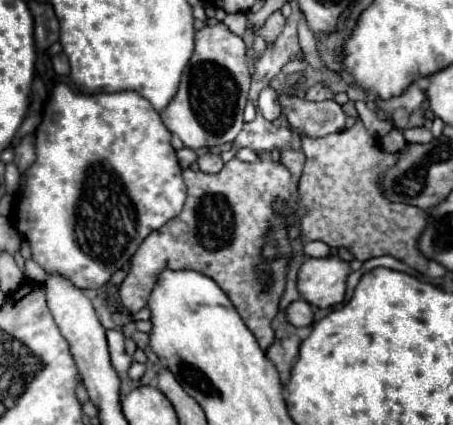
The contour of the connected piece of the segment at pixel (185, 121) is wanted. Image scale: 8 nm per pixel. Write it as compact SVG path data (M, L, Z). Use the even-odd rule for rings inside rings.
M217 23L213 27L205 25L201 31L195 33L195 53L189 61L189 65L183 71L181 85L169 107L161 113L161 119L165 127L175 133L185 147L189 149L201 149L201 147L215 147L223 143L235 141L243 127L243 109L245 101L249 95L249 83L251 83L251 73L247 67L247 57L245 57L245 43L239 35L229 31L223 23Z

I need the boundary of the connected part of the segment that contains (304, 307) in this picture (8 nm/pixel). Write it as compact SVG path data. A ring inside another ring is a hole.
M297 299L285 309L285 319L295 327L307 327L313 323L313 313L307 301Z

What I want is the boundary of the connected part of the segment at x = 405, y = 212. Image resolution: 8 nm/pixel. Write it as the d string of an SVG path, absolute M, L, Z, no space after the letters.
M361 121L347 131L321 139L303 137L301 145L307 155L301 175L301 243L323 241L335 249L345 247L359 261L391 255L415 271L425 273L427 259L415 247L415 241L425 227L427 213L411 205L385 201L379 189L381 173L395 165L397 155L381 151Z

